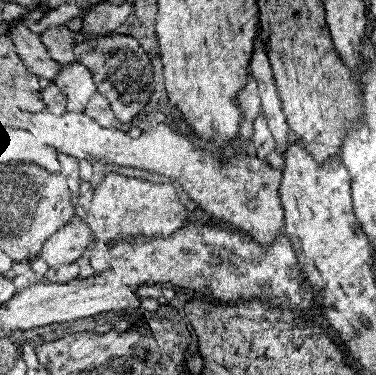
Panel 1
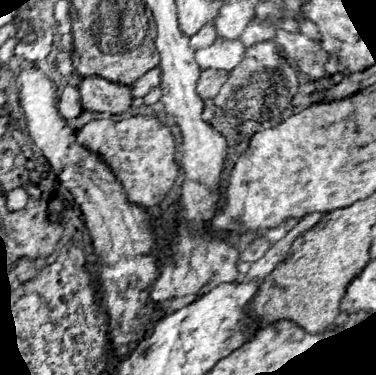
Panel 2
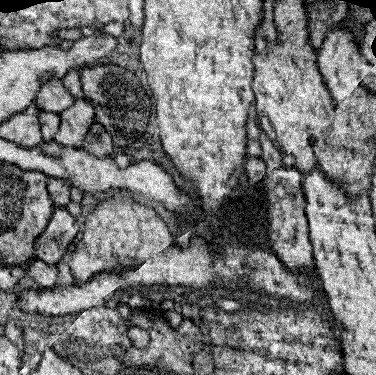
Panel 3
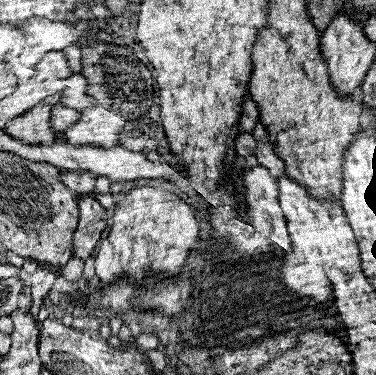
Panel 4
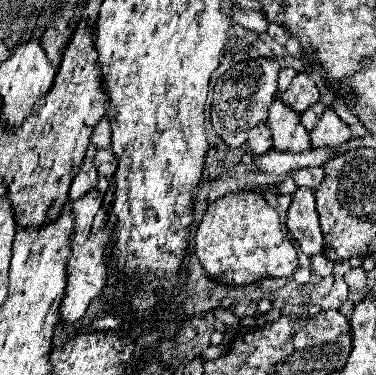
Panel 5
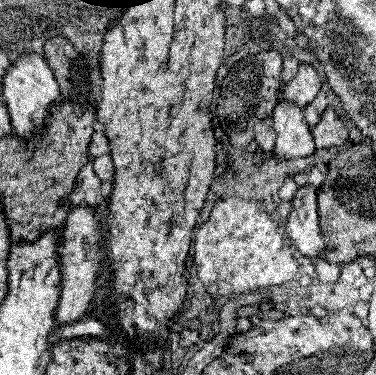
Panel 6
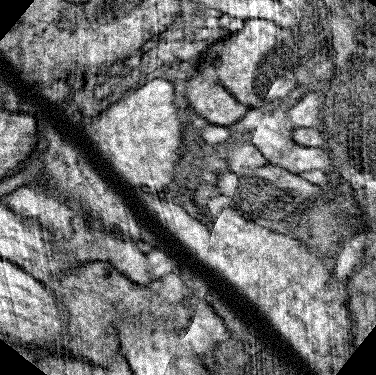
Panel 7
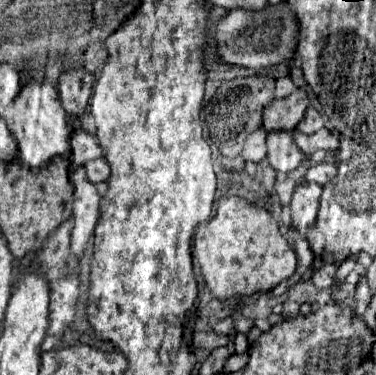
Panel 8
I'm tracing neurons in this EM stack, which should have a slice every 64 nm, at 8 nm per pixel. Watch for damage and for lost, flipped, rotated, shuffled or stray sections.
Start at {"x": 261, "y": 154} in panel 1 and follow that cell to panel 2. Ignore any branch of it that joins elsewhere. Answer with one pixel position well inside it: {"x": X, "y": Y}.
{"x": 254, "y": 252}

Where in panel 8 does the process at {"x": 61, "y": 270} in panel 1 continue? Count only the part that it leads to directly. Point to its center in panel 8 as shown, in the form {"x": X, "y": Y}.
{"x": 323, "y": 279}

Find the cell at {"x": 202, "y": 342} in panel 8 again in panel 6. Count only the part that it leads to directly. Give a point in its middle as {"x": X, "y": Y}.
{"x": 188, "y": 339}

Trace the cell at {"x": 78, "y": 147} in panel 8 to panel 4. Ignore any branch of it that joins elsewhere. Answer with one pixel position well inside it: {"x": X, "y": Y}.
{"x": 249, "y": 116}

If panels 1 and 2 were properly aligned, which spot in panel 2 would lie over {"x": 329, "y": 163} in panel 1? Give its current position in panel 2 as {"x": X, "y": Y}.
{"x": 266, "y": 311}

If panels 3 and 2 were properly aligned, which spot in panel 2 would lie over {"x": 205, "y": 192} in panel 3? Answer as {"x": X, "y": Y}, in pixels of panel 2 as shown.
{"x": 215, "y": 213}

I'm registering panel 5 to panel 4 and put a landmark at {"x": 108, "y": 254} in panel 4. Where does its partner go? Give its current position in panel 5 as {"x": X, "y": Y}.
{"x": 281, "y": 249}

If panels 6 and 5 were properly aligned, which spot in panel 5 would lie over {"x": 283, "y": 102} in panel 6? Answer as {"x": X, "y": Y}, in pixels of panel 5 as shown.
{"x": 277, "y": 113}

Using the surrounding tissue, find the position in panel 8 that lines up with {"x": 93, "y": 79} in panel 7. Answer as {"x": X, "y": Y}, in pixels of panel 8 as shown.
{"x": 253, "y": 328}

